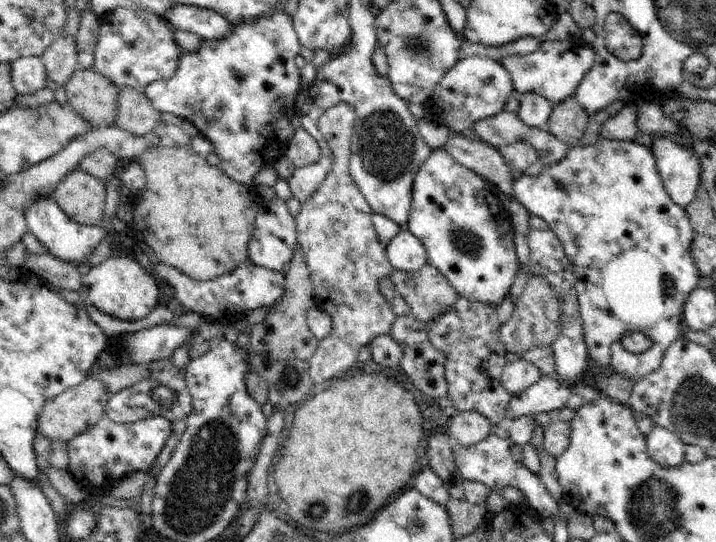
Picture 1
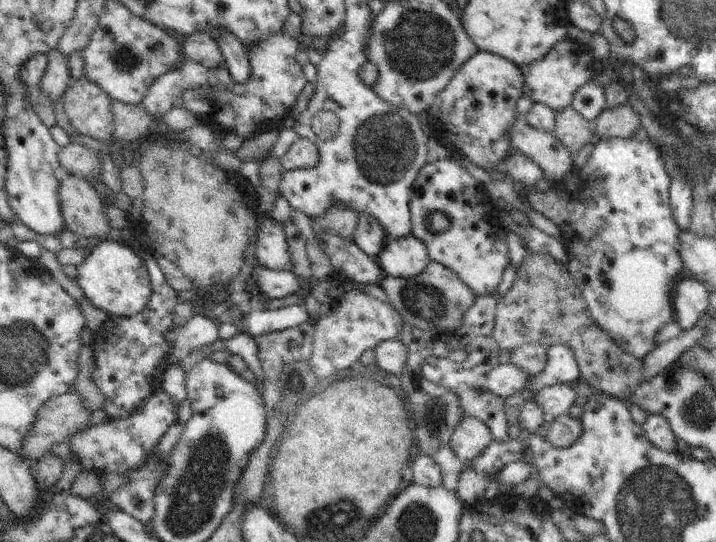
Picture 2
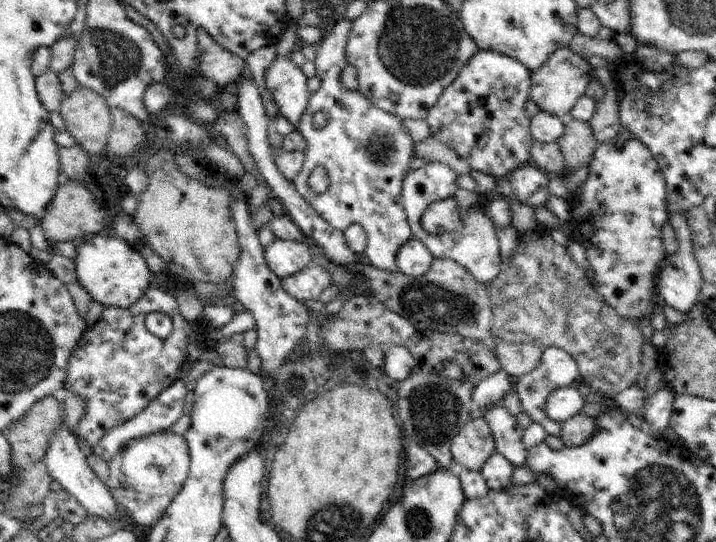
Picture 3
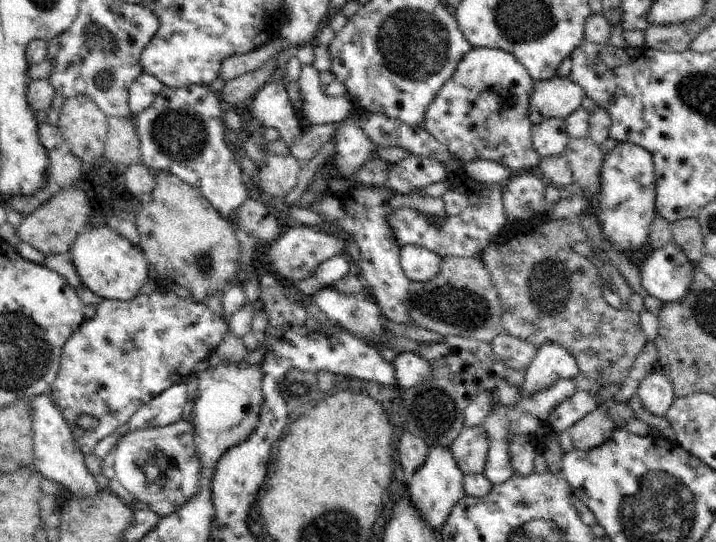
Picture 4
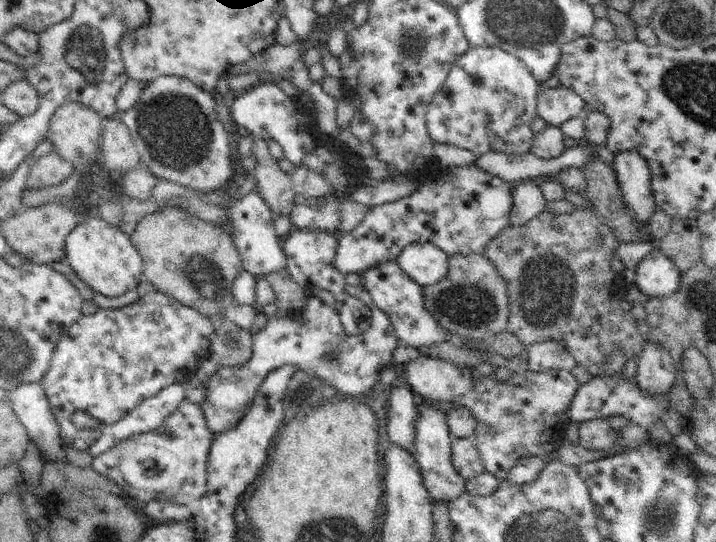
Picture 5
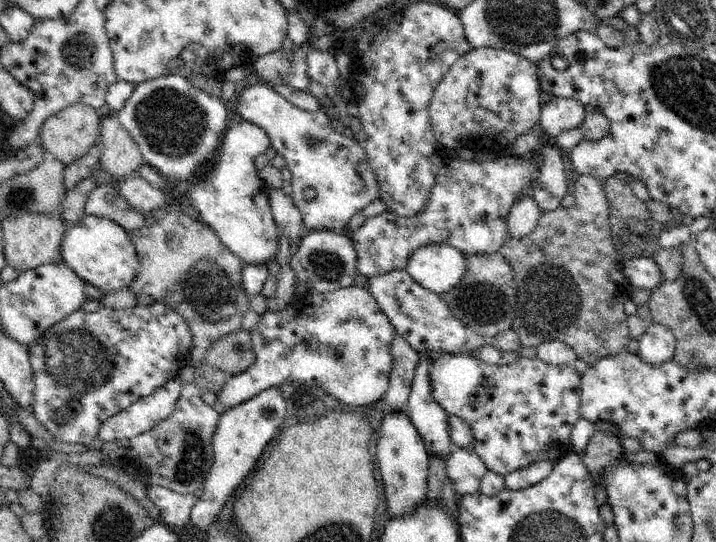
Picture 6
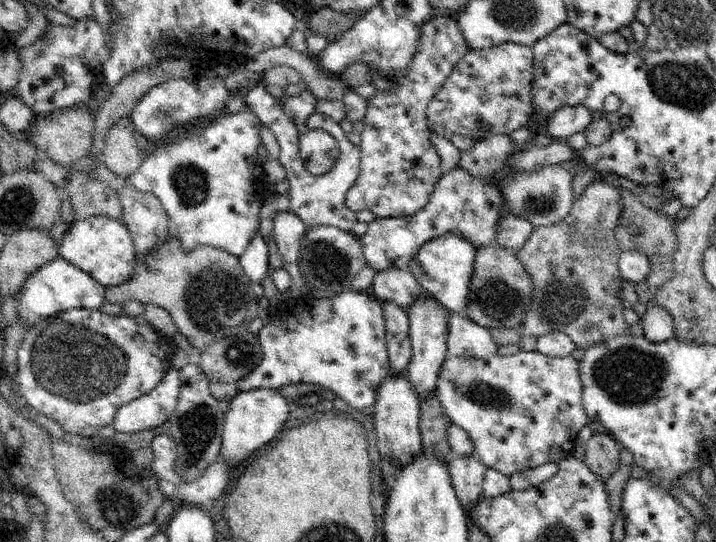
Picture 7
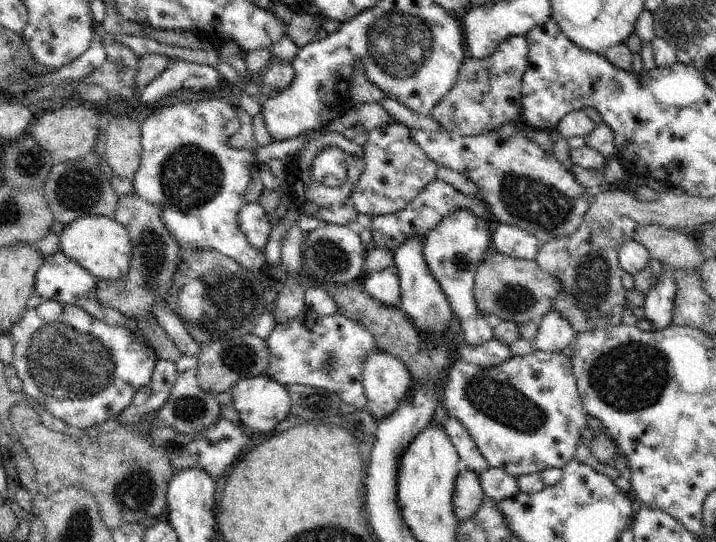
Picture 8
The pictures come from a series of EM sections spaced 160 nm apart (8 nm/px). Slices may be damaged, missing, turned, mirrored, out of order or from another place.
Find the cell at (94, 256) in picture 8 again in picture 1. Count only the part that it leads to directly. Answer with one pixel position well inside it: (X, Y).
(122, 288)

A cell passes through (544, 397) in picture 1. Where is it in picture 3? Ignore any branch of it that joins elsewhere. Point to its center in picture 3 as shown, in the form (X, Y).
(564, 403)

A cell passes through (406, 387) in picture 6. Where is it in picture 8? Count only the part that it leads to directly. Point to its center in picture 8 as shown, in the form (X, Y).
(384, 287)

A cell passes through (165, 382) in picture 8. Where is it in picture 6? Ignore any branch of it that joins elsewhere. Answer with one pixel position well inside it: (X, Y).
(144, 415)

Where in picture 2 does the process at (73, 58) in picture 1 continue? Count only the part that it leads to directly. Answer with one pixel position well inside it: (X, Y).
(58, 78)

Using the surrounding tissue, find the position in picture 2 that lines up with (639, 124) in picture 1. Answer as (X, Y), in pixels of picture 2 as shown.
(639, 124)

